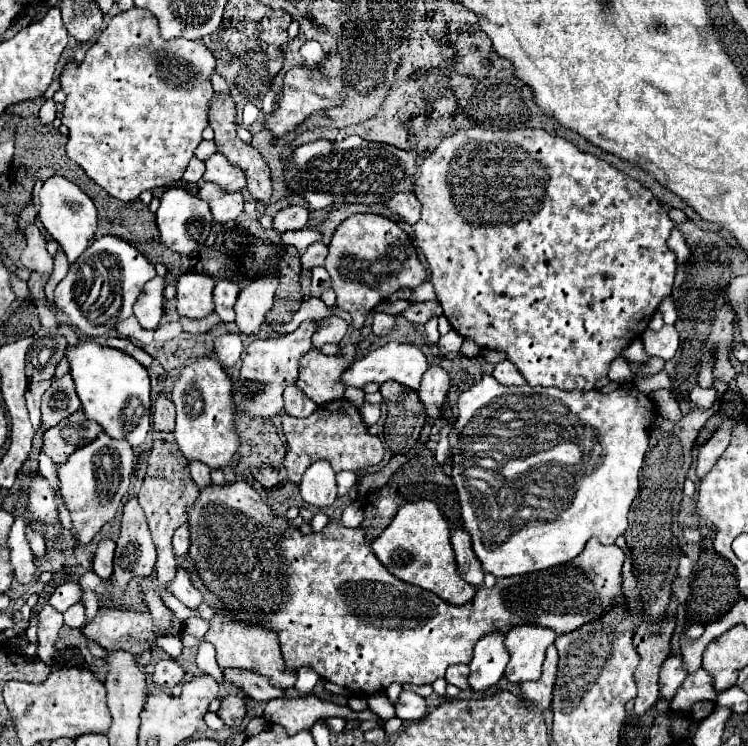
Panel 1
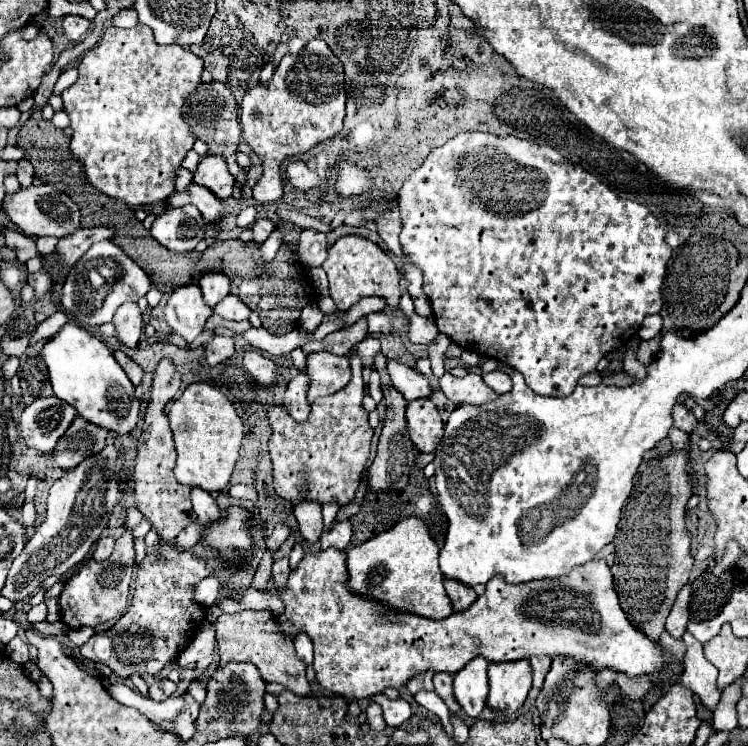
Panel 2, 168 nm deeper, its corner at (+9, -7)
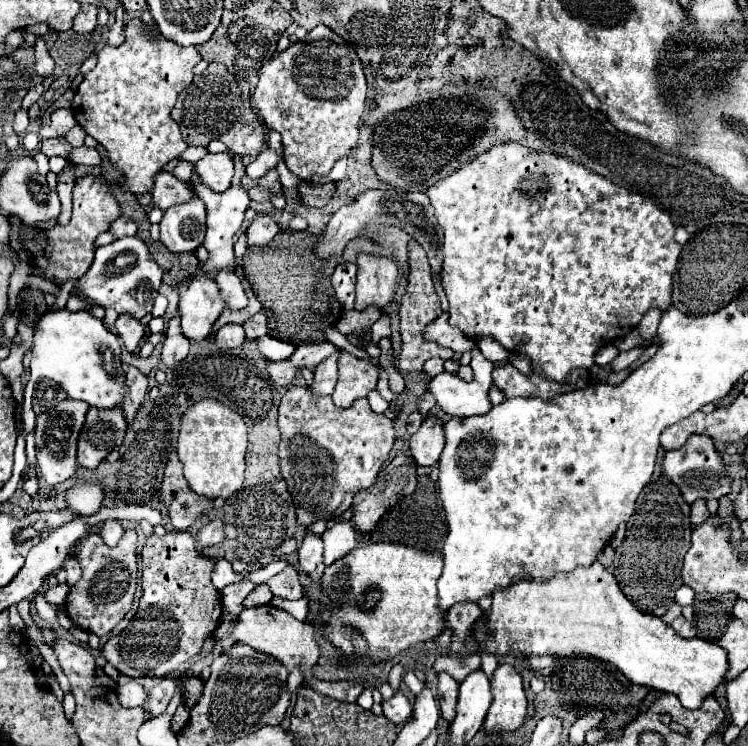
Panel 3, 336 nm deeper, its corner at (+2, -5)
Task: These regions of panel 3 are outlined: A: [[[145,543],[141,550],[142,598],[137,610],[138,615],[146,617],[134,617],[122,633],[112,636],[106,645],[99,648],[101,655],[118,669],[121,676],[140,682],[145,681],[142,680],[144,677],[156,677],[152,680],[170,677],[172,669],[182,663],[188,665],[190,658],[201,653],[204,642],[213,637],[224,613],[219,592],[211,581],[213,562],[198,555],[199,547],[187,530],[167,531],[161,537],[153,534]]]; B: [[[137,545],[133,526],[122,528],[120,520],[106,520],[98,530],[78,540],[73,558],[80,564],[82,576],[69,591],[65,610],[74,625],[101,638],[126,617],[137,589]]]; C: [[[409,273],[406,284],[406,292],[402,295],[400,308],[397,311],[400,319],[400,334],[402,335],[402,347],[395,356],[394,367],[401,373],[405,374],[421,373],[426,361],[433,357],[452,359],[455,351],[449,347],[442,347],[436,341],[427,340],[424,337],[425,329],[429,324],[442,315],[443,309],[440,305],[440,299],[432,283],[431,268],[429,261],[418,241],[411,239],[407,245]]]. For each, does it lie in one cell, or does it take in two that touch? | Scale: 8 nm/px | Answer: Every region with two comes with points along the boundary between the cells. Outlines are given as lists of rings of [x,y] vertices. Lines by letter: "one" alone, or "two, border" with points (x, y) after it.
A: one
B: two, border (124, 528), (115, 545), (109, 545), (103, 540), (98, 534), (98, 530)
C: one

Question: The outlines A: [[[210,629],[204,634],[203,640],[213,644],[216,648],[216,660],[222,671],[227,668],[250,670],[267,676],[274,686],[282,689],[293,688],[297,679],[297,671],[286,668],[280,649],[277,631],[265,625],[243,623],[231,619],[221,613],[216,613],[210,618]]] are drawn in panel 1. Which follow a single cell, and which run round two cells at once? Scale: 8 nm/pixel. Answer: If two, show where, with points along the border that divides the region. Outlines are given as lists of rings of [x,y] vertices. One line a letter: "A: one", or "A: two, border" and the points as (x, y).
A: one

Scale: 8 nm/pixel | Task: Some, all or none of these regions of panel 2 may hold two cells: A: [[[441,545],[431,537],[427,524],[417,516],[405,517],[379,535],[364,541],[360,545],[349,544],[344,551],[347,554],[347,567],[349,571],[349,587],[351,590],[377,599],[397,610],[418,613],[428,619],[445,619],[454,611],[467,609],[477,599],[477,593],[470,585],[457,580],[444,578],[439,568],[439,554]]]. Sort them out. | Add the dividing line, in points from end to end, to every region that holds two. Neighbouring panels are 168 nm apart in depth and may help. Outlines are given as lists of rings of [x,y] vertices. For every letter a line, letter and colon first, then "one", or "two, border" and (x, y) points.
A: two, border (444, 578), (444, 591), (454, 610)

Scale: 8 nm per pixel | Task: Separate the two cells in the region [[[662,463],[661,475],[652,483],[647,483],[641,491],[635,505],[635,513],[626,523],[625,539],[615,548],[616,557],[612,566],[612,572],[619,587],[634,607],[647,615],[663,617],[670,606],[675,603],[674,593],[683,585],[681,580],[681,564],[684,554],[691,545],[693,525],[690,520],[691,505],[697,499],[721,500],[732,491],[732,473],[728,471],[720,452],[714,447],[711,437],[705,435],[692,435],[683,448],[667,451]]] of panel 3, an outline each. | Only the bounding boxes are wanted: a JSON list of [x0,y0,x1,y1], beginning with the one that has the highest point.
[[661,435,732,504],[611,476,693,617]]

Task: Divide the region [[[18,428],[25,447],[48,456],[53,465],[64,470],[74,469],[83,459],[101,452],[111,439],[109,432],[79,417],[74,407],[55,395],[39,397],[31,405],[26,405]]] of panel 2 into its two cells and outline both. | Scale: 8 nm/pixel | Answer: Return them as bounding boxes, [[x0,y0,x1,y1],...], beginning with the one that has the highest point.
[[18,395,76,456],[48,416,110,469]]

